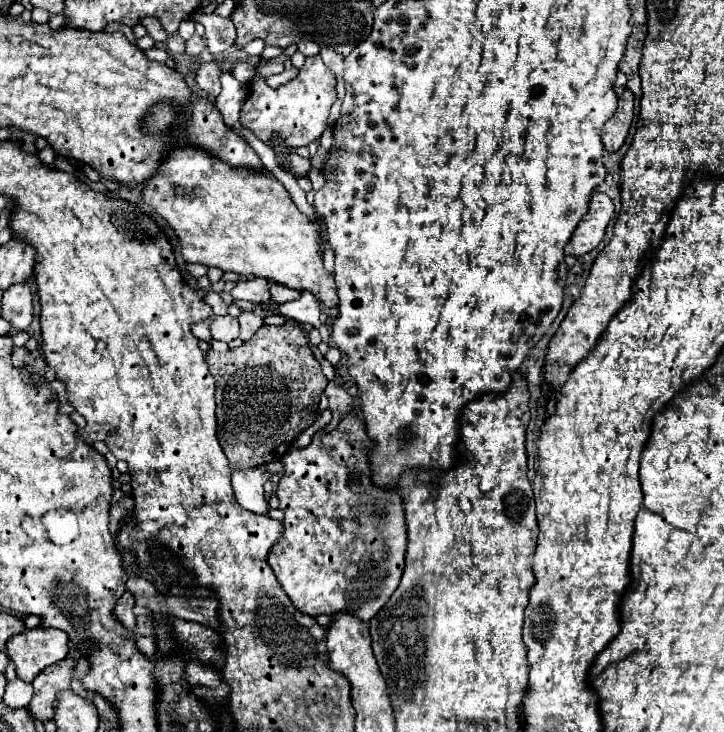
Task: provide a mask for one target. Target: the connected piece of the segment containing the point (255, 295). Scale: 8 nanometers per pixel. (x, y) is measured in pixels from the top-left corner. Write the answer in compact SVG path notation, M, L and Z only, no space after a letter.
M254 278L254 280L240 280L232 288L232 296L236 300L250 300L254 304L264 304L270 300L270 290L268 290L268 280L264 278Z

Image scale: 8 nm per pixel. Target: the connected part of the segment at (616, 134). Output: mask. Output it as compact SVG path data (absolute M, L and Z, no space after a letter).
M624 94L624 98L618 104L616 114L612 116L612 120L604 124L604 130L602 130L602 144L608 152L620 150L620 146L624 144L628 136L630 124L632 124L632 102L630 102L630 96Z

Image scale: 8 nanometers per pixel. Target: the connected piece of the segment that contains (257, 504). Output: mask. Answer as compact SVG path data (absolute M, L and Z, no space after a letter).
M260 468L250 470L234 470L232 474L232 486L238 504L244 510L250 510L254 514L268 516L268 502L264 498L264 482L270 480L268 474L264 474Z

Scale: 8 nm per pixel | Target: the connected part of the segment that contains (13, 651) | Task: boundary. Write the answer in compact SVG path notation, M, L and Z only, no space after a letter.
M32 628L12 636L6 644L6 654L16 666L16 676L32 682L44 668L68 656L68 634L54 628Z

